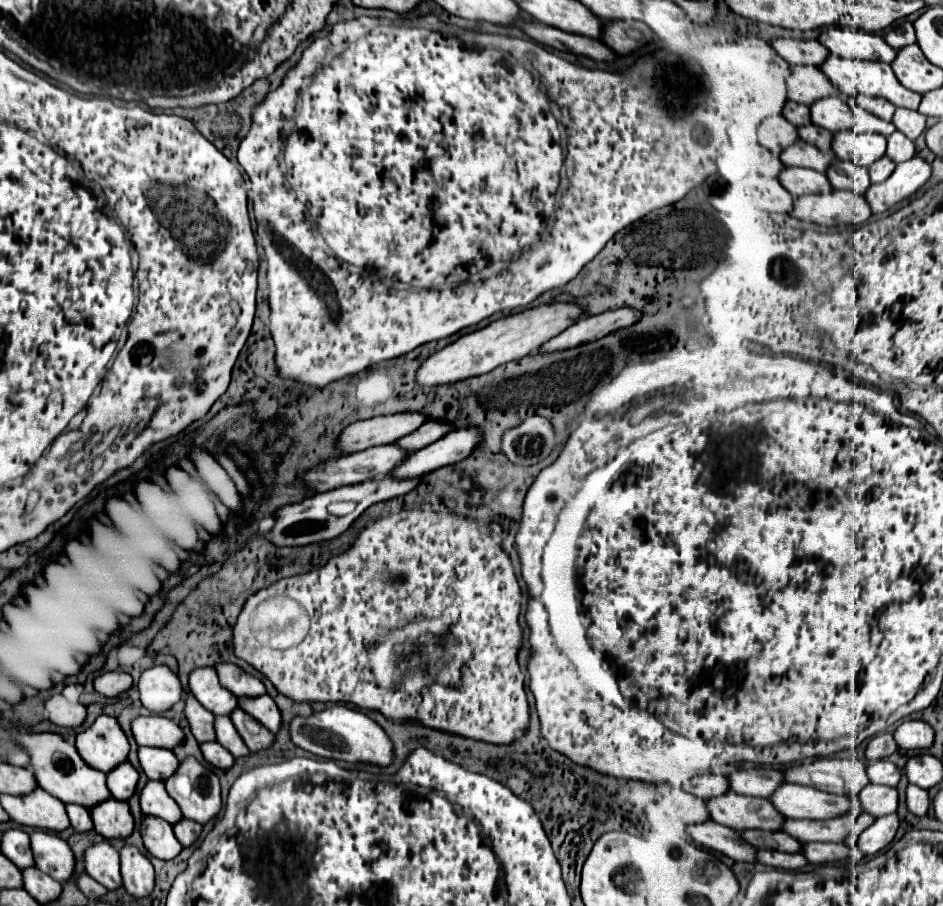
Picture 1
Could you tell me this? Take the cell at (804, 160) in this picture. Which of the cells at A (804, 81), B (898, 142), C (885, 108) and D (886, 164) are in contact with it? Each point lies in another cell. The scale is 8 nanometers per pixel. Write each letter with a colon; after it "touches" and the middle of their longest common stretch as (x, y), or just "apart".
A: apart
B: apart
C: apart
D: apart

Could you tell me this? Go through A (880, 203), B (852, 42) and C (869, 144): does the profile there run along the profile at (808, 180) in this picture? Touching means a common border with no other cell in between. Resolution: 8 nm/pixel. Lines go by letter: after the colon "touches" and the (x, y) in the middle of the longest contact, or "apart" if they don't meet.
A: apart
B: apart
C: apart

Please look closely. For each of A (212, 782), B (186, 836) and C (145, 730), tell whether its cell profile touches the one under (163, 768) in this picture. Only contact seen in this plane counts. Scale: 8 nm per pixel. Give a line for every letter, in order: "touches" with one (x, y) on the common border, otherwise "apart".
A: touches (173, 772)
B: apart
C: touches (155, 746)

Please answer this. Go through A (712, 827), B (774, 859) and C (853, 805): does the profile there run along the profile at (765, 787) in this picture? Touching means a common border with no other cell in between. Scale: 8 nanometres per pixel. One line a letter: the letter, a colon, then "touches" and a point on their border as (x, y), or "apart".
A: apart
B: apart
C: touches (775, 789)

